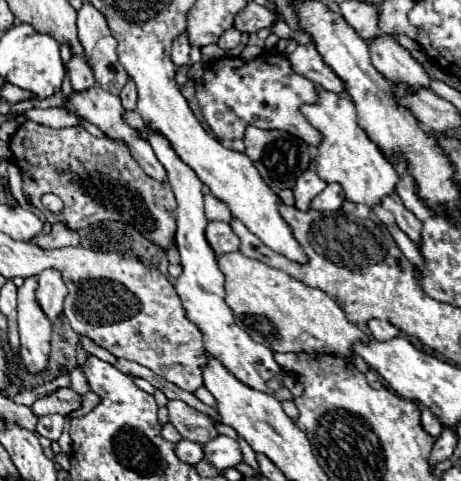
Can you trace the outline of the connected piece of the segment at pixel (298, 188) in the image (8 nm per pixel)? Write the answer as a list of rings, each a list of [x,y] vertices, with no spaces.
[[[306,171],[304,175],[300,175],[300,179],[294,183],[292,191],[294,191],[294,207],[300,211],[306,211],[310,207],[310,201],[326,187],[326,183],[314,173],[314,171]]]

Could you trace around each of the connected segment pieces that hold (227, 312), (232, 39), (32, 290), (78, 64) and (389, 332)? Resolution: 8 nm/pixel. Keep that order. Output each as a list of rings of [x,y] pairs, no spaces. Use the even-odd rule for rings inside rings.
[[[148,131],[148,141],[158,161],[166,169],[168,185],[172,187],[178,203],[176,243],[182,255],[182,275],[176,279],[176,293],[186,311],[186,319],[200,329],[204,347],[208,347],[208,351],[212,351],[212,355],[216,355],[228,367],[228,371],[232,371],[242,383],[248,383],[248,387],[264,393],[272,393],[268,391],[266,381],[280,371],[280,365],[274,361],[272,351],[268,347],[254,343],[250,335],[236,325],[232,309],[226,305],[224,298],[225,276],[218,269],[212,251],[208,251],[208,243],[204,243],[204,223],[208,221],[204,217],[204,205],[202,205],[202,183],[200,179],[196,179],[196,173],[186,163],[180,163],[180,159],[176,159],[176,153],[172,151],[172,147],[168,147],[168,143],[164,143],[164,139],[160,139],[160,135],[152,135]]]
[[[236,29],[224,31],[224,33],[220,35],[220,39],[216,41],[216,45],[218,45],[220,49],[234,49],[236,45],[240,45],[240,31],[236,31]]]
[[[36,277],[24,279],[24,285],[18,289],[18,325],[20,325],[20,357],[22,363],[30,373],[42,373],[48,367],[48,357],[50,357],[50,339],[52,339],[52,323],[36,303],[36,287],[38,281]]]
[[[80,55],[70,57],[70,61],[66,63],[66,71],[68,71],[68,77],[70,77],[74,91],[86,91],[88,87],[92,87],[96,83],[92,79],[92,71],[90,71],[86,59]]]
[[[372,319],[368,323],[368,331],[372,335],[372,339],[376,341],[388,341],[388,339],[394,339],[398,337],[398,329],[394,325],[390,325],[388,321],[380,321],[380,319]]]

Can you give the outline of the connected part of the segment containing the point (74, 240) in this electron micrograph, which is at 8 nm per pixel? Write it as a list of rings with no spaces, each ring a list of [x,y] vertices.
[[[56,223],[52,225],[52,233],[50,235],[38,235],[32,239],[34,245],[38,245],[40,249],[58,249],[58,247],[68,247],[68,245],[78,245],[78,233],[76,231],[68,231],[64,227],[64,223]]]

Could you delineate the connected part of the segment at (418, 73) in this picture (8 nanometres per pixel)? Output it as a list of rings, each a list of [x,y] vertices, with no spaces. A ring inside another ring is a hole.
[[[380,35],[368,41],[372,51],[372,65],[394,85],[410,85],[410,89],[428,87],[430,77],[424,67],[402,49],[392,35]]]

